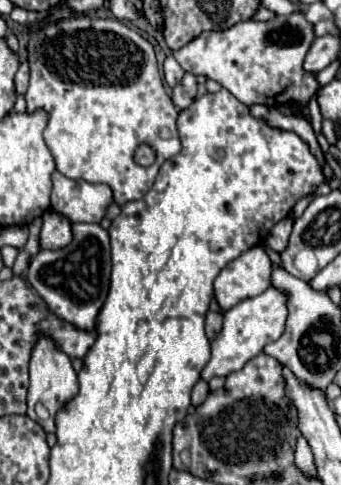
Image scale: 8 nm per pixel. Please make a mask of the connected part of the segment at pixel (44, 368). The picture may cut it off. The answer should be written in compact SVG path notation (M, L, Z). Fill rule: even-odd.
M39 338L39 342L37 342L35 348L33 348L33 354L31 354L29 376L31 376L31 384L29 384L29 394L27 394L27 416L33 418L33 420L37 420L37 422L43 426L43 430L45 430L47 434L51 434L51 432L55 432L55 414L57 414L59 410L63 410L65 404L69 404L69 402L75 398L77 390L79 390L77 374L75 374L75 370L73 370L73 366L71 366L69 356L63 354L61 350L57 350L57 346L53 344L53 340L49 340L49 338ZM37 402L43 402L45 408L49 410L51 416L49 416L47 420L39 420L39 418L35 416L33 404L37 404Z

